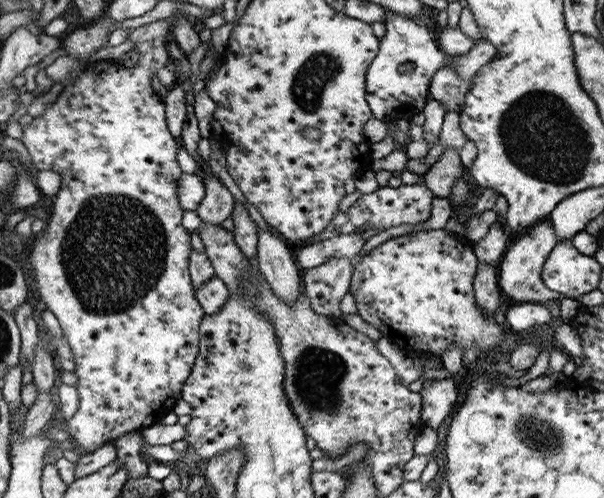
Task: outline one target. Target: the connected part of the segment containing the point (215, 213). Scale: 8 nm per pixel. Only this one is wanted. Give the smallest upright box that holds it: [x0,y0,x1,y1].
[195,175,235,225]

